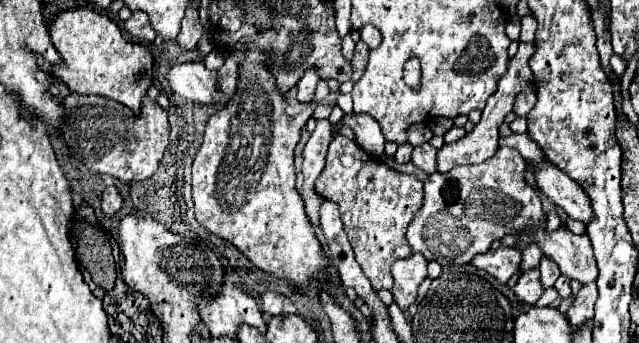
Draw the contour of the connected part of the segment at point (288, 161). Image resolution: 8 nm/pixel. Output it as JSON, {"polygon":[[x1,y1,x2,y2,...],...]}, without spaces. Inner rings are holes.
{"polygon":[[245,46,245,58,239,64,237,92,205,124,203,144,199,146,191,164,195,218,205,230,241,250,261,272,287,280,289,284,299,288,299,292,305,292,311,282,327,280,327,258,321,252,321,244,313,234,313,226,303,210,303,200,295,188,293,164,293,152,299,142,301,130,311,118,317,104,311,102,309,106,301,106,301,102,295,102,293,106,289,106,277,92,275,78,269,72,267,60,267,52,255,46]]}

